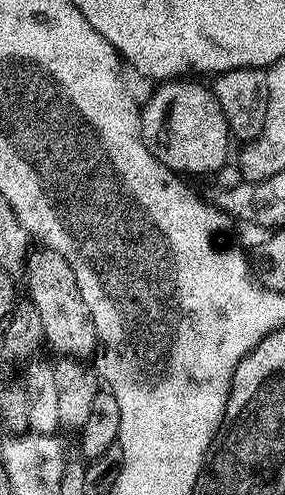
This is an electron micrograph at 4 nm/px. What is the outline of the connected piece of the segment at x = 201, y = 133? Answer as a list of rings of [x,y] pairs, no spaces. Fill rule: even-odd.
[[[164,81],[159,84],[160,87],[152,96],[148,99],[148,104],[145,102],[143,104],[140,113],[140,124],[142,125],[142,137],[146,141],[146,145],[150,149],[150,153],[154,153],[154,157],[158,161],[162,161],[162,165],[166,165],[170,170],[179,173],[181,176],[187,177],[187,175],[212,175],[215,171],[220,171],[224,167],[224,162],[228,159],[228,146],[234,143],[233,136],[230,134],[228,129],[228,122],[226,117],[222,113],[222,109],[218,105],[216,96],[212,93],[211,86],[205,85],[203,87],[203,82],[200,81]]]

